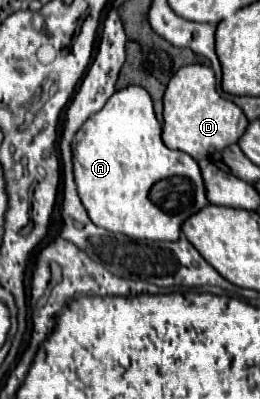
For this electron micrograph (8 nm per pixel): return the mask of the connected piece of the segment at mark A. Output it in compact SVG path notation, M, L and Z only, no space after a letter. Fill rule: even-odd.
M142 86L118 90L102 110L80 126L72 140L72 166L78 196L92 222L130 238L178 240L180 224L206 206L198 164L162 142L152 98ZM154 184L156 198L150 198Z

